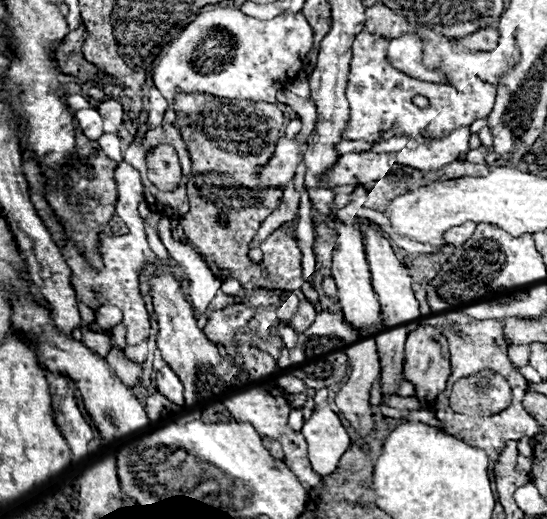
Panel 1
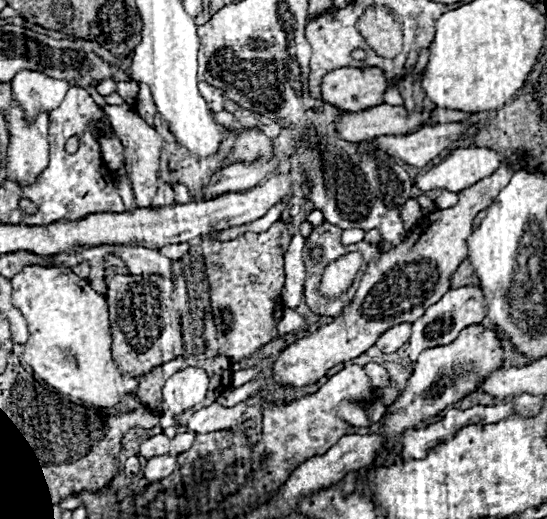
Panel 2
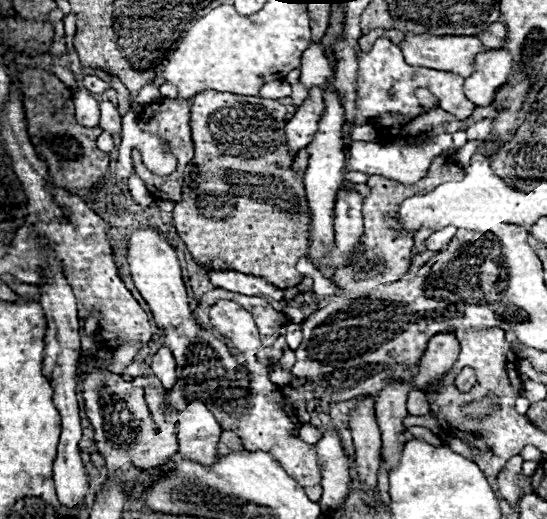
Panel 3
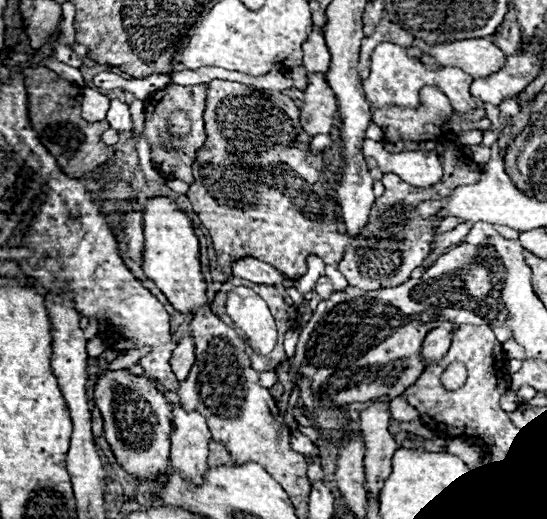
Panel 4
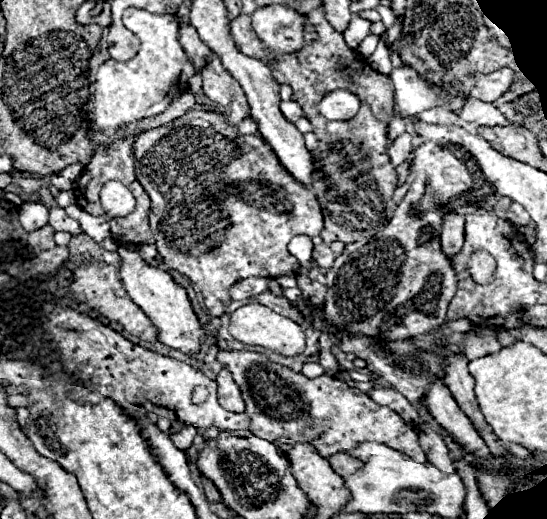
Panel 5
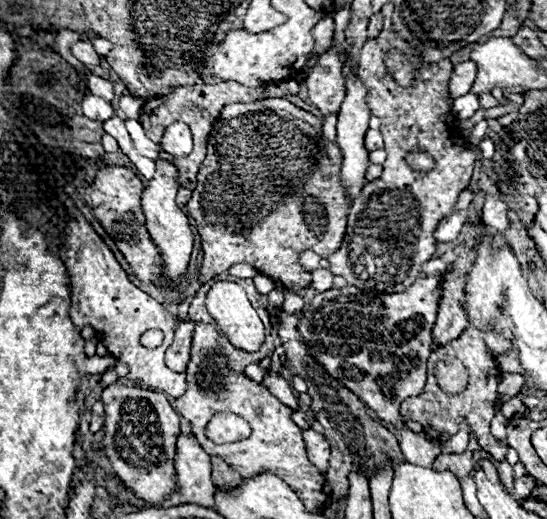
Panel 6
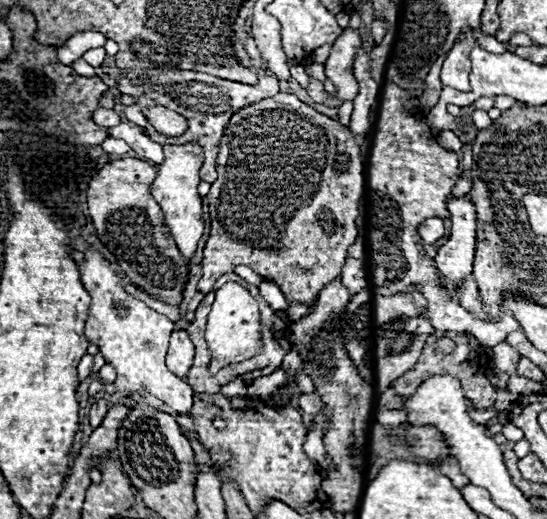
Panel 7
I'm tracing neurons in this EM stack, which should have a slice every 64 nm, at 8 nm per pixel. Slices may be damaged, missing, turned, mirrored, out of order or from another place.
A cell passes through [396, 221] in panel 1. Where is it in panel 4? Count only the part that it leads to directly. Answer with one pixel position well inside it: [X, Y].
[496, 201]

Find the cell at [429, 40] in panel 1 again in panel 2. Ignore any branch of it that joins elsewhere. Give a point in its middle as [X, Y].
[32, 88]

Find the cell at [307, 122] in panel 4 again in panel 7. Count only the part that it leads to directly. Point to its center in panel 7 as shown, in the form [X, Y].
[340, 67]

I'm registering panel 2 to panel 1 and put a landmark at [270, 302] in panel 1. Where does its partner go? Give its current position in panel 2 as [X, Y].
[295, 254]

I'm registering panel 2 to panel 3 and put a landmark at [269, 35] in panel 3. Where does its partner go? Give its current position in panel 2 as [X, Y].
[47, 305]

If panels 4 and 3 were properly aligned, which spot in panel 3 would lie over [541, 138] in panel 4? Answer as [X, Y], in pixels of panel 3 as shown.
[529, 137]

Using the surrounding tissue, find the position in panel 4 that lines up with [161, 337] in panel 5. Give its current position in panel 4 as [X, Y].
[153, 271]

